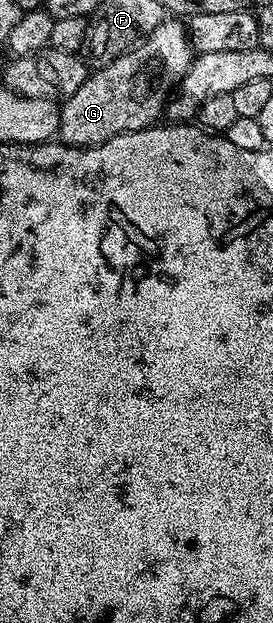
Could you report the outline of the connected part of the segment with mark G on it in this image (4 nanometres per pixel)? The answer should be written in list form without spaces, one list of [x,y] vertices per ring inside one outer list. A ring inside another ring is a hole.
[[[165,19],[139,45],[110,64],[89,72],[86,83],[65,97],[60,110],[58,137],[75,149],[91,149],[123,133],[137,133],[161,120],[170,94],[186,75],[194,56],[185,22]]]

